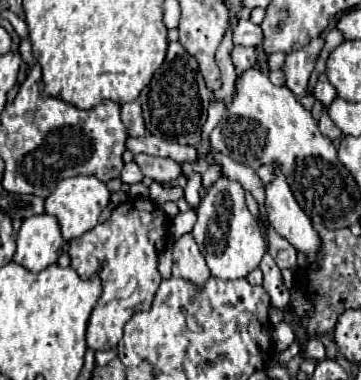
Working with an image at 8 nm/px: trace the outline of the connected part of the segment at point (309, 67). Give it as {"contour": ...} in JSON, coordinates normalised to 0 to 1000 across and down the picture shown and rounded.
{"contour":[[[875,97],[875,103],[864,103],[864,113],[853,113],[853,124],[792,145],[792,161],[781,176],[787,203],[792,203],[792,229],[825,261],[837,261],[853,245],[853,208],[870,187],[870,171],[892,134],[892,118],[898,118],[898,103]]]}

